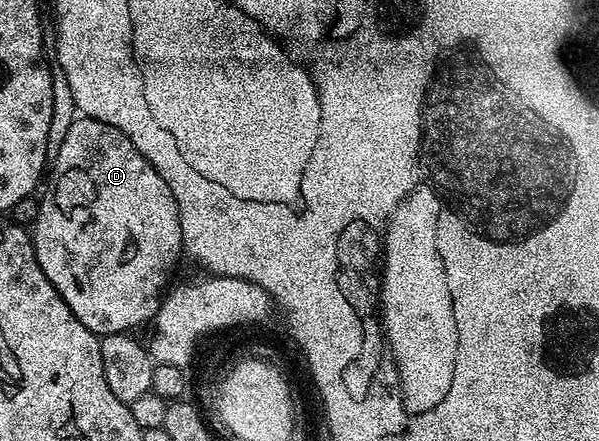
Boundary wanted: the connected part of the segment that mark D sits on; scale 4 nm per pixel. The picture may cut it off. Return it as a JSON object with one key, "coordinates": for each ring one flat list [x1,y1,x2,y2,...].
{"coordinates":[[82,116,76,119,64,132,59,151,54,151,47,195,38,199,39,211,33,223,37,264,85,328,100,336,126,334,134,331,134,326,154,319,168,289,167,277,178,264,179,254,181,258,184,253,177,200,173,200,169,184,157,176,153,164,133,148,122,132,101,124,101,120]]}

